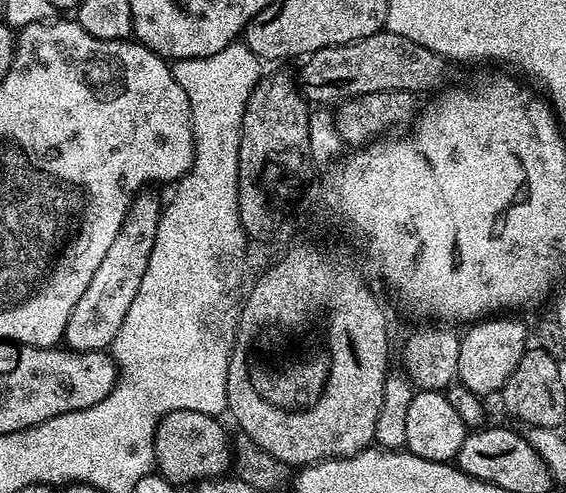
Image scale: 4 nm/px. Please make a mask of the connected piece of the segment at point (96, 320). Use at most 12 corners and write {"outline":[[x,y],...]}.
{"outline":[[139,192],[67,320],[108,351],[143,284],[162,199]]}

